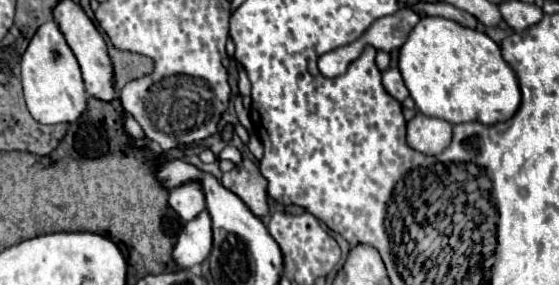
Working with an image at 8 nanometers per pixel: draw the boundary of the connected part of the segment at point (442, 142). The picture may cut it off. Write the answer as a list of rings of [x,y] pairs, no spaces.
[[[417,112],[415,118],[407,122],[407,142],[417,152],[437,154],[447,148],[451,140],[451,130],[453,126],[447,120]]]

